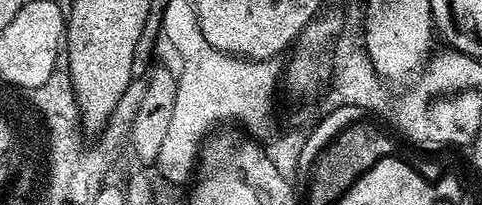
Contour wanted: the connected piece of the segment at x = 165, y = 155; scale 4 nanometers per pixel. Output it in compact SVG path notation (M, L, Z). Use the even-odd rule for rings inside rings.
M187 19L183 25L178 21L171 25L169 22L168 33L169 29L172 36L178 37L174 49L182 66L176 69L176 103L164 143L158 148L156 170L164 180L185 186L195 172L202 142L219 128L220 123L233 123L242 129L250 125L250 101L254 101L254 97L266 97L266 65L242 65L245 57L216 51L208 39L204 39L193 19Z

